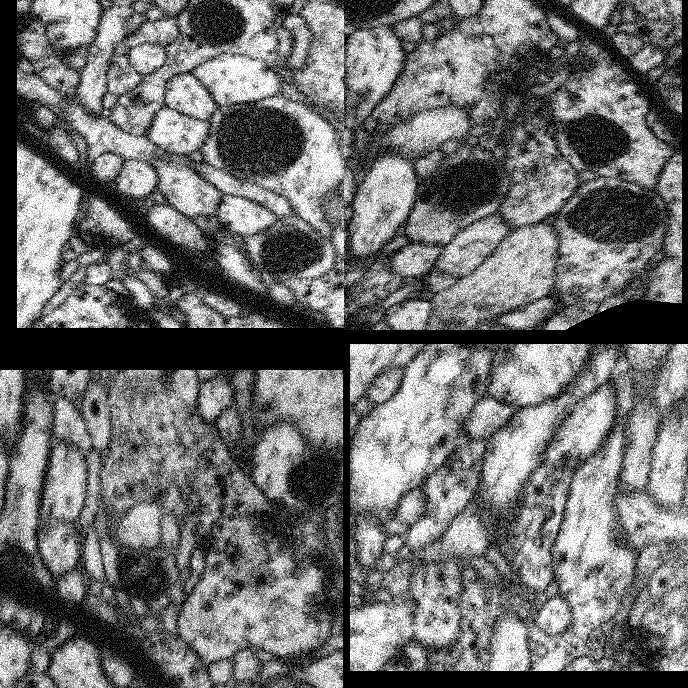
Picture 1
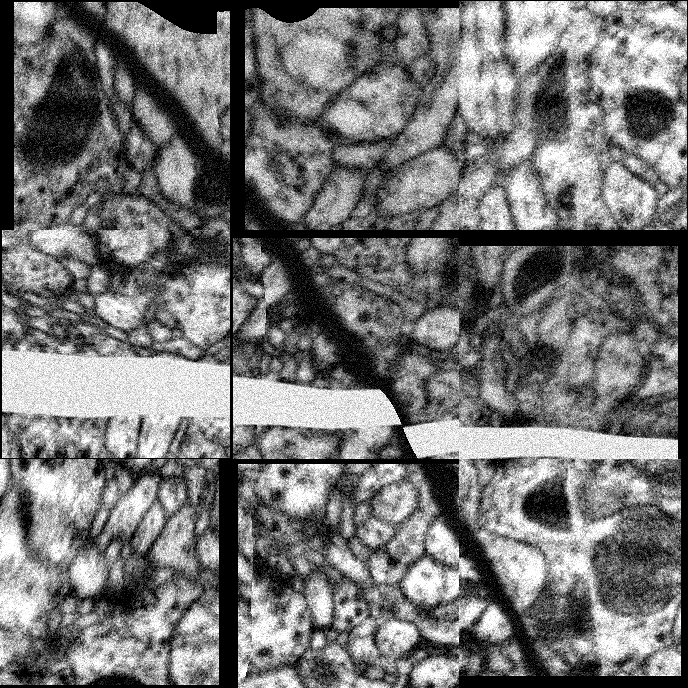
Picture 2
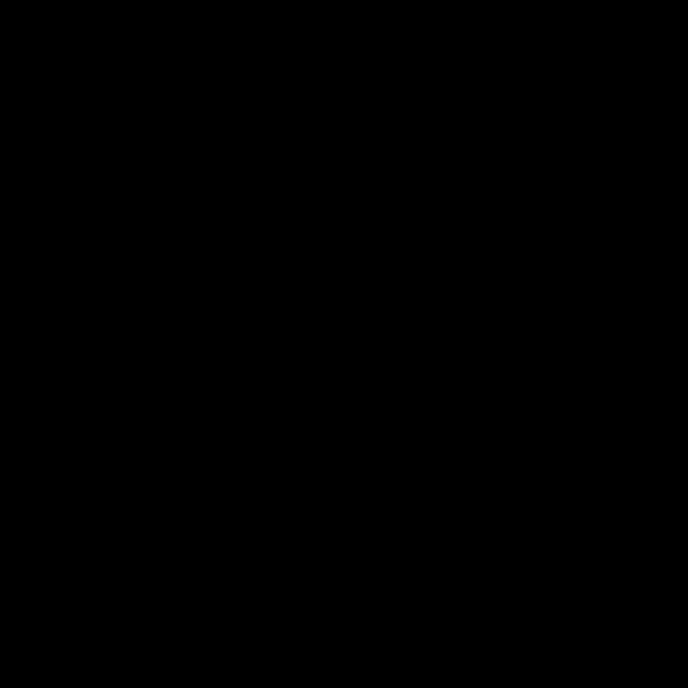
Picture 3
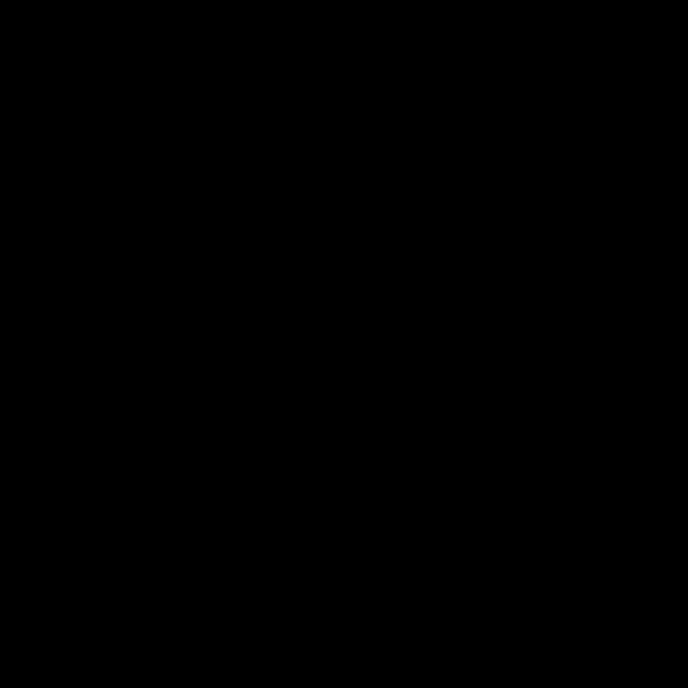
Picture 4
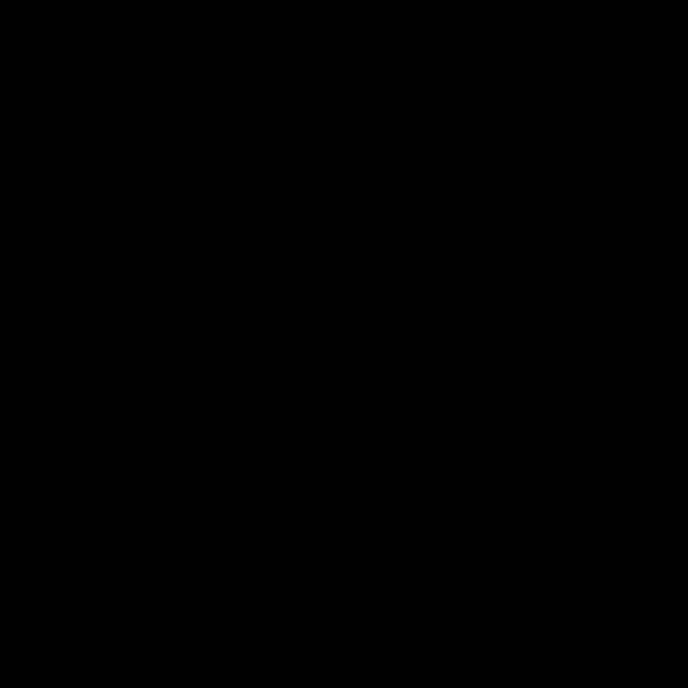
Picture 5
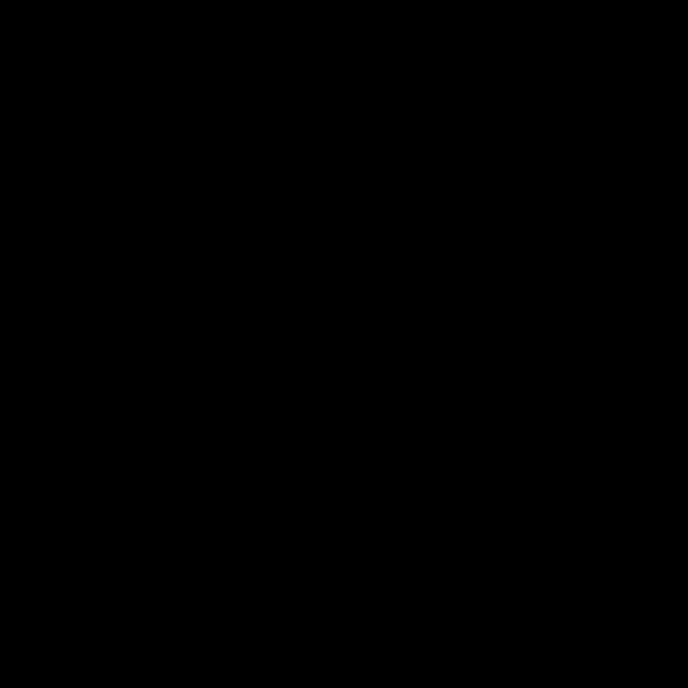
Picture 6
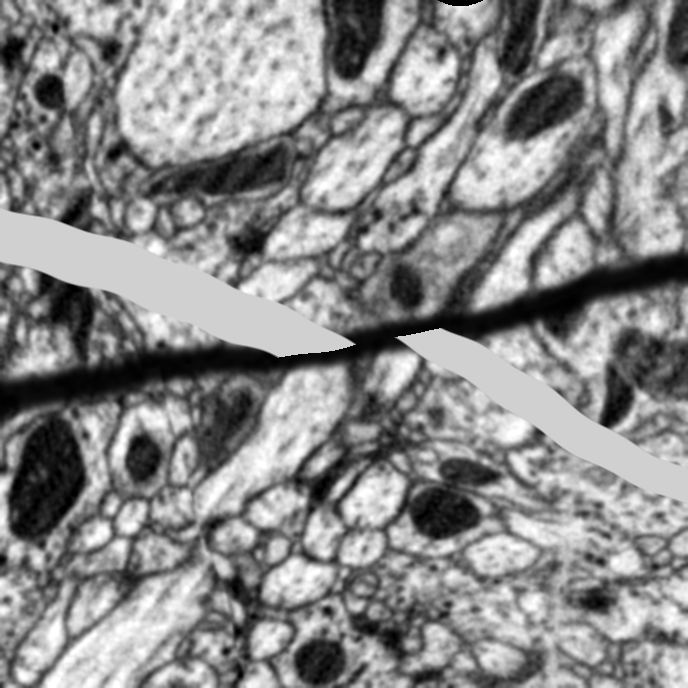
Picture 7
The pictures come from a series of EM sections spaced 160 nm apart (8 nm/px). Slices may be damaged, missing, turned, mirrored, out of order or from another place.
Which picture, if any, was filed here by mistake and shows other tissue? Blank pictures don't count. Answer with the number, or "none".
none

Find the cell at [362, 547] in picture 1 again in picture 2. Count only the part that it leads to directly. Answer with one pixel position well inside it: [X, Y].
[275, 284]

